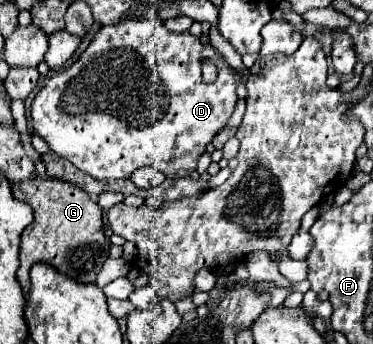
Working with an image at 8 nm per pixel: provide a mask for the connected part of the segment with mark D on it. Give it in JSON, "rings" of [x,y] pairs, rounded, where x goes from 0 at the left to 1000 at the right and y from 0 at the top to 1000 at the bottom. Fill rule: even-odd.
{"rings":[[[424,52],[327,58],[306,76],[273,76],[188,198],[123,233],[86,297],[91,384],[129,413],[139,442],[263,523],[349,517],[349,506],[381,483],[413,483],[450,517],[483,517],[525,488],[552,419],[568,413],[622,337],[638,291],[633,244],[638,233],[601,186],[595,157],[574,134],[547,134],[542,116],[509,93],[466,99],[445,87]],[[547,186],[584,198],[579,238],[552,244],[542,233]]]}

